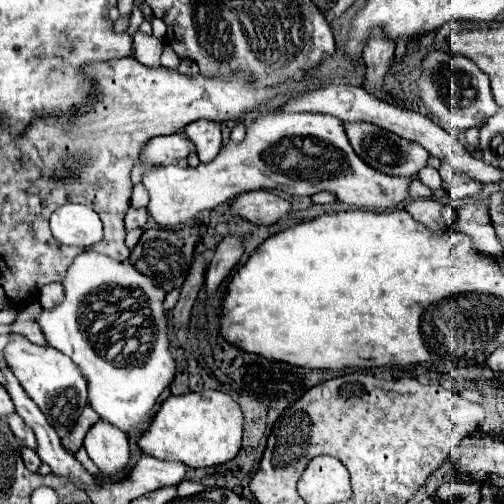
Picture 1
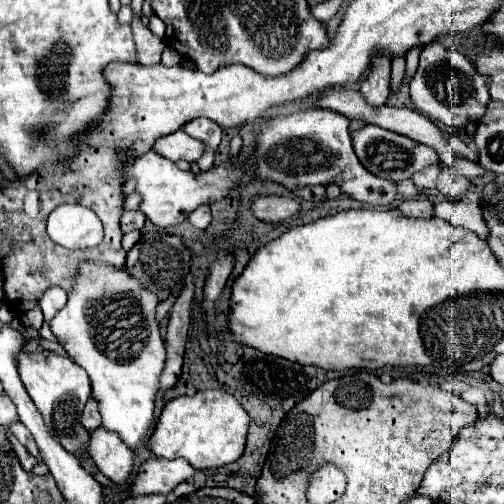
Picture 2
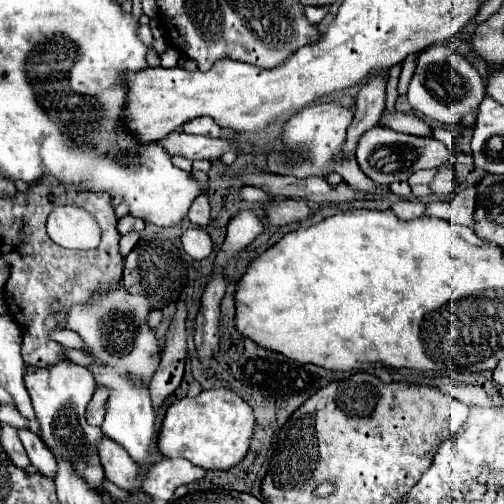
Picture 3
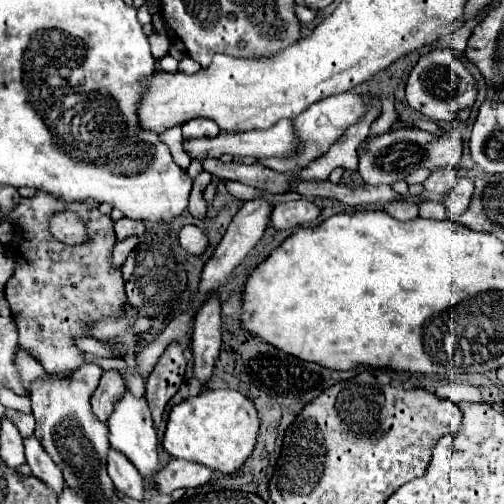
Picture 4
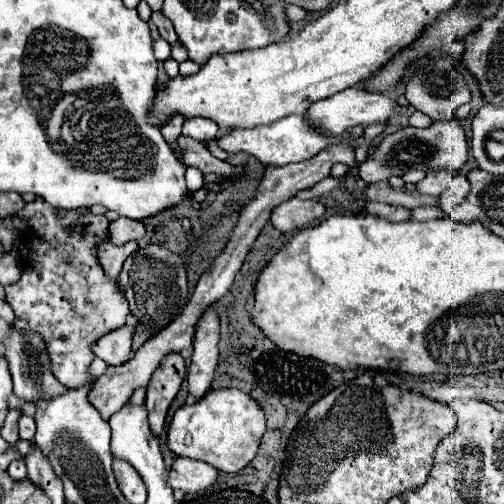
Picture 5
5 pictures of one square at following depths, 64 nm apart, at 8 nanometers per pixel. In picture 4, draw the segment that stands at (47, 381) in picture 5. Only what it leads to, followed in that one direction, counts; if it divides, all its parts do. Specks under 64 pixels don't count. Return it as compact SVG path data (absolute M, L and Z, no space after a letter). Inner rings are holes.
M18 350L18 360L16 360L16 366L18 366L18 372L22 376L22 382L24 382L24 388L28 390L32 380L36 378L42 378L46 372L44 368L40 368L40 364L36 364L36 360L32 360L32 356L24 356L22 350Z

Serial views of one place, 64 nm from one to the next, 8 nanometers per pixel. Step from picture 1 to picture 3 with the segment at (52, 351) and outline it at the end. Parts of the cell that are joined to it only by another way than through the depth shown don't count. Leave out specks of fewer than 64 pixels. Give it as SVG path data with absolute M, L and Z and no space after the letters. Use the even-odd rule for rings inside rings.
M68 360L56 362L48 368L40 368L40 366L26 366L24 368L24 384L26 390L32 398L36 416L40 420L40 432L42 432L42 440L60 456L64 456L66 460L70 460L76 468L76 472L80 472L80 476L84 476L88 480L88 484L92 484L94 488L102 490L102 478L104 478L104 470L96 452L96 446L102 438L102 430L100 428L92 428L86 420L84 420L84 412L86 412L86 404L90 402L94 390L96 390L96 380L92 376L92 372L86 366L78 366L72 364Z

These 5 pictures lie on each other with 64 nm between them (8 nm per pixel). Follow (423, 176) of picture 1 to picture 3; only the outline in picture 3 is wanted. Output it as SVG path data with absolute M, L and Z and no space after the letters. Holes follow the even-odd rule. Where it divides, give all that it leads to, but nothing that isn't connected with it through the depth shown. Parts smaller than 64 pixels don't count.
M434 168L434 170L420 170L420 172L414 172L414 174L408 178L408 182L410 182L410 186L414 186L414 184L430 184L436 172L438 172L436 168Z

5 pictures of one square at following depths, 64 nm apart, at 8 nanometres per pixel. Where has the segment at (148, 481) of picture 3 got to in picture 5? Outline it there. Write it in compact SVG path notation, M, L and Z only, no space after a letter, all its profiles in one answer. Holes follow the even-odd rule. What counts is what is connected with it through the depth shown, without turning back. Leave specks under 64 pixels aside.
M176 458L168 472L168 486L184 492L200 492L216 482L218 470L210 464L196 462L190 458Z

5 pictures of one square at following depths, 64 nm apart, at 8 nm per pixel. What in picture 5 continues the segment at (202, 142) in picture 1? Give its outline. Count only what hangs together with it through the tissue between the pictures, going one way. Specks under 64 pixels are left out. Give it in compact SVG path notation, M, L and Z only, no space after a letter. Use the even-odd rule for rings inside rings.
M208 118L184 120L184 130L182 130L184 136L196 138L200 142L208 142L208 140L216 138L216 132L218 132L218 124L214 124L214 120L208 120Z

